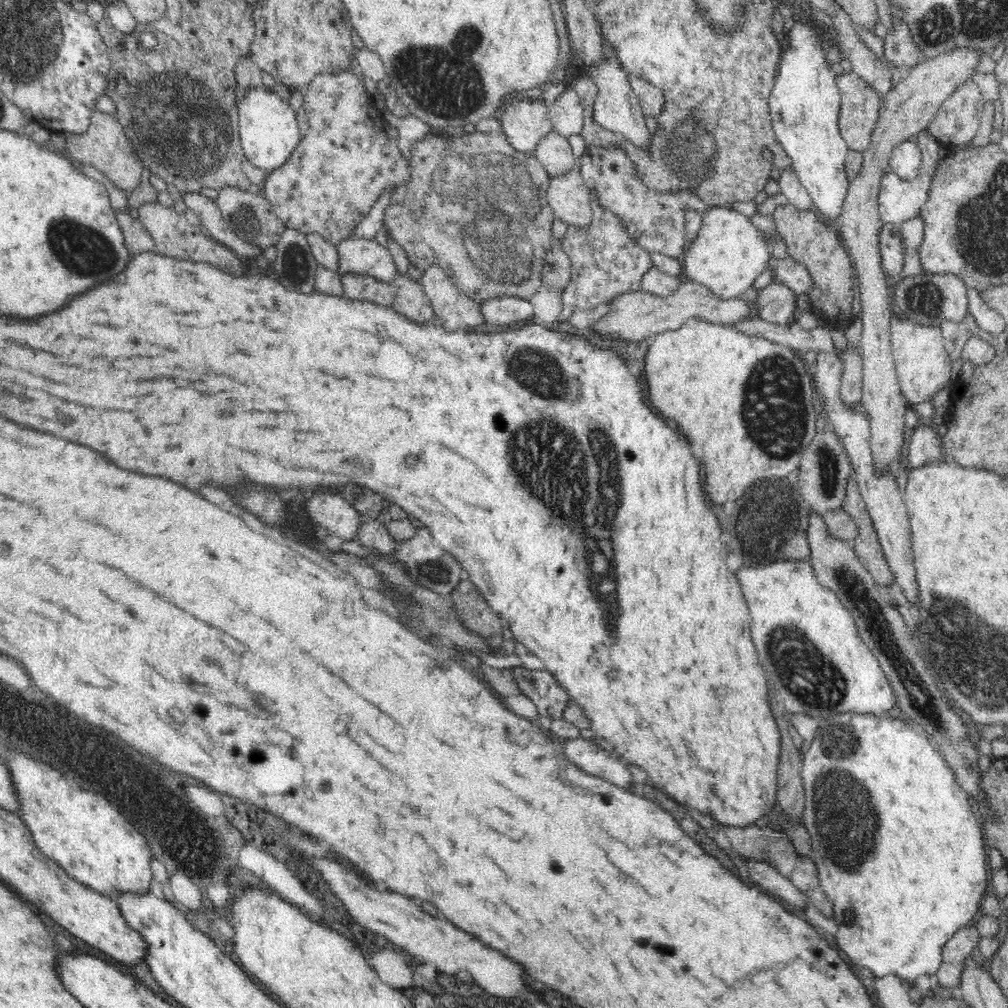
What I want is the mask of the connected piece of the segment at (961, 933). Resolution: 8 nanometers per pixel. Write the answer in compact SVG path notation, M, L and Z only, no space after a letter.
M974 925L962 927L954 932L952 938L942 948L942 963L936 972L939 987L960 987L960 978L962 978L965 963L969 957L972 957L972 952L977 949L980 939L978 927Z

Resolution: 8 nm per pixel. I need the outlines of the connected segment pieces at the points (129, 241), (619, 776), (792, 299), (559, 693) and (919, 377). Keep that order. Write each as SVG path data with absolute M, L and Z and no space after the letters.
M121 211L116 213L116 219L124 233L124 243L132 254L155 250L154 239L138 216L128 211Z
M579 737L559 742L562 742L562 751L564 751L564 755L568 756L568 760L572 760L572 763L576 764L577 767L580 767L580 770L584 771L584 773L600 777L625 789L632 784L633 771L635 770L626 766L618 756L610 754L605 749L602 749L602 747L589 741L589 739Z
M778 281L758 291L753 312L764 321L791 324L796 317L797 294L784 283Z
M519 666L512 668L519 690L535 704L539 715L550 716L554 721L562 720L566 702L571 698L568 691L554 679L554 675L548 671Z
M892 317L890 320L890 338L899 386L908 405L916 406L922 402L930 401L930 398L936 392L940 392L940 390L943 390L948 384L952 383L952 374L950 374L952 372L952 360L945 350L942 329L939 326L934 324L928 326L917 323L913 324L909 319Z

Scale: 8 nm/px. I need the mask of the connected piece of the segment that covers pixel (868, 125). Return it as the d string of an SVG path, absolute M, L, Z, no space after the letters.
M854 71L837 75L840 95L839 131L850 150L864 153L878 120L882 96Z

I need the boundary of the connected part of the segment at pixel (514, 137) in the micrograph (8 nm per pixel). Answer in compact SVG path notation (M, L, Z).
M528 97L514 98L504 106L500 123L507 142L526 154L534 154L540 140L553 130L543 101Z

